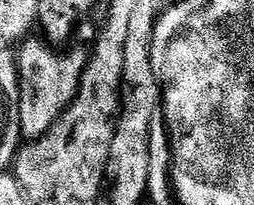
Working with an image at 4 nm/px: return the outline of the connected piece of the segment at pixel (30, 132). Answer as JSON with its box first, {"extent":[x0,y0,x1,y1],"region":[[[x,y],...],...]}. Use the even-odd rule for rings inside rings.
{"extent":[18,35,89,142],"region":[[[35,35],[29,36],[19,46],[18,68],[20,70],[20,135],[25,142],[36,141],[70,107],[80,89],[84,67],[88,64],[89,50],[72,49],[69,53],[59,53],[47,40]]]}

